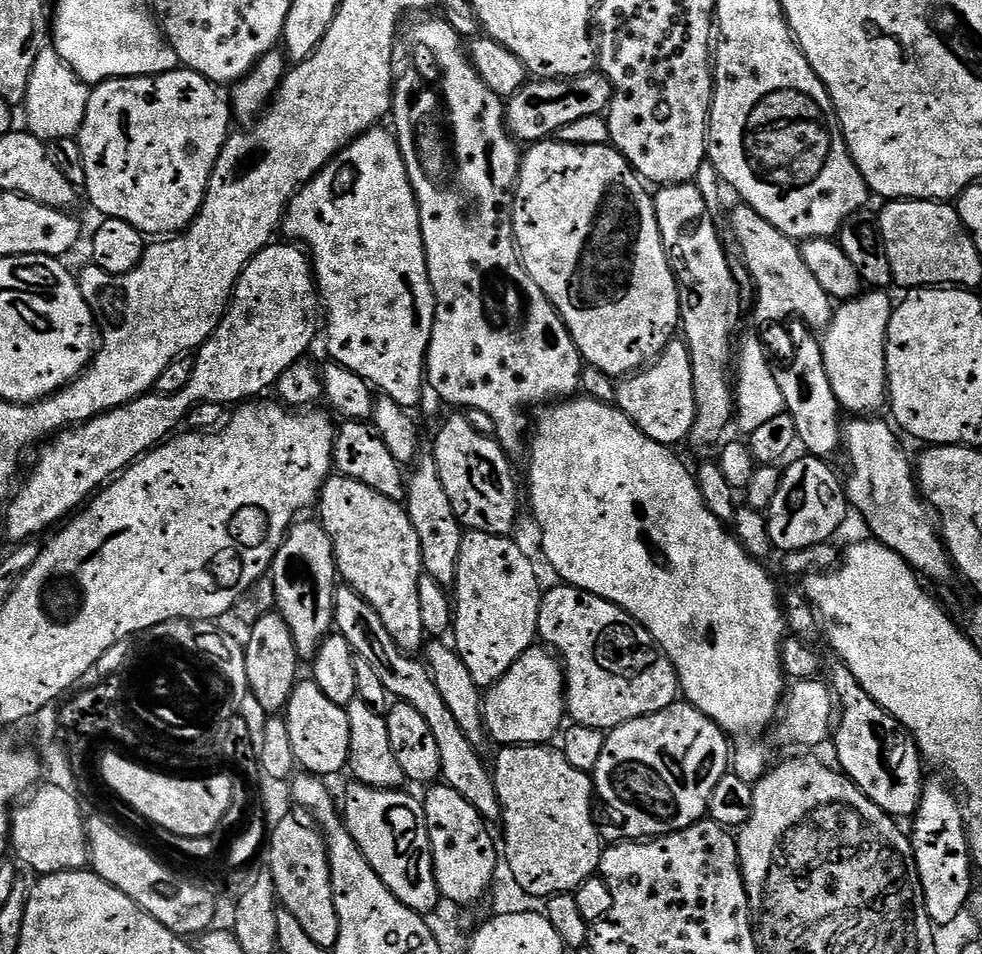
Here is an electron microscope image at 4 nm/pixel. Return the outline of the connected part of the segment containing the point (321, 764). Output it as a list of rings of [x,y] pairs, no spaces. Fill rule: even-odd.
[[[311,678],[301,679],[292,689],[282,718],[290,730],[290,746],[297,765],[307,775],[329,778],[348,768],[350,754],[350,722],[343,704],[330,702]]]

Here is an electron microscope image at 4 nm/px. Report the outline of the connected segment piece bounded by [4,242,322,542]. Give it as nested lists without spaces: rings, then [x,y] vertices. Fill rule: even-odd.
[[[283,243],[269,244],[242,270],[232,291],[232,299],[224,310],[224,317],[221,318],[220,325],[212,331],[211,338],[195,353],[194,374],[190,374],[190,382],[186,382],[181,392],[169,396],[145,394],[134,398],[114,410],[102,413],[101,416],[95,416],[85,424],[65,428],[39,449],[40,461],[33,466],[24,485],[15,489],[6,505],[8,513],[4,516],[4,528],[8,531],[9,538],[16,540],[12,542],[28,542],[36,538],[32,536],[46,531],[47,528],[55,529],[65,518],[71,517],[93,493],[119,476],[145,452],[151,452],[169,439],[187,421],[189,412],[197,404],[236,406],[241,402],[263,397],[260,395],[267,388],[269,391],[278,382],[278,378],[282,378],[282,374],[286,374],[286,370],[294,366],[294,362],[309,355],[308,347],[316,340],[316,327],[319,324],[321,327],[322,324],[316,277],[312,275],[312,261],[307,251],[295,243]]]

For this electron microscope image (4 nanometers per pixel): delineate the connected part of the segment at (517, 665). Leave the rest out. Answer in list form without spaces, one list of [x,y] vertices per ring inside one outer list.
[[[544,646],[527,648],[484,696],[484,727],[500,746],[547,745],[551,741],[548,739],[561,731],[563,720],[566,720],[564,669],[561,661]]]

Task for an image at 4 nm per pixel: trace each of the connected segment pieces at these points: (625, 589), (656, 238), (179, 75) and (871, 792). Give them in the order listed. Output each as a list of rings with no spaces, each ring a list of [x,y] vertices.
[[[569,398],[563,402],[552,402],[547,406],[541,407],[539,411],[535,413],[534,420],[534,432],[536,428],[536,437],[531,437],[530,440],[530,451],[527,453],[528,456],[528,500],[532,503],[532,512],[536,515],[536,524],[540,527],[540,544],[544,547],[544,556],[552,563],[552,568],[561,577],[559,578],[563,583],[572,585],[573,588],[581,588],[586,590],[590,594],[594,594],[598,598],[603,600],[609,600],[612,604],[617,604],[623,612],[628,612],[635,620],[639,622],[644,629],[654,638],[654,642],[659,646],[665,654],[670,658],[670,662],[674,666],[676,671],[676,677],[680,679],[680,692],[682,693],[683,699],[687,703],[692,704],[702,714],[706,714],[706,718],[710,718],[715,724],[724,731],[725,736],[731,738],[734,741],[734,771],[738,778],[749,782],[755,782],[763,778],[764,773],[768,771],[770,767],[770,761],[768,761],[768,748],[760,741],[759,736],[767,730],[768,727],[773,727],[774,721],[777,719],[778,713],[782,708],[782,701],[786,696],[786,677],[784,674],[784,662],[780,658],[780,647],[783,646],[786,639],[786,608],[782,603],[782,596],[780,600],[780,592],[776,589],[776,580],[763,568],[761,561],[757,557],[749,554],[745,550],[739,540],[736,539],[735,535],[729,529],[721,523],[718,518],[711,513],[711,510],[707,508],[706,502],[703,500],[703,496],[700,493],[699,486],[696,483],[695,475],[689,470],[678,457],[675,456],[673,449],[666,444],[659,444],[654,442],[646,434],[642,434],[642,430],[638,430],[638,426],[633,422],[625,412],[620,411],[619,408],[612,404],[604,404],[602,401],[589,399],[589,398]]]
[[[549,138],[531,145],[523,153],[520,162],[520,177],[516,180],[516,191],[512,201],[512,235],[516,237],[517,249],[522,253],[522,263],[526,274],[530,274],[538,290],[546,294],[548,301],[555,306],[560,317],[564,319],[564,325],[568,327],[568,333],[571,334],[576,349],[580,351],[581,361],[590,367],[597,367],[598,370],[602,370],[603,374],[613,378],[627,378],[647,368],[652,361],[657,360],[664,353],[664,349],[672,343],[681,327],[678,286],[668,265],[666,250],[662,246],[653,197],[650,192],[648,196],[644,187],[646,187],[645,181],[637,175],[619,149],[608,144],[598,146],[561,144],[559,139]]]
[[[187,70],[167,72],[161,76],[134,76],[131,78],[117,78],[106,80],[103,84],[95,85],[88,93],[88,105],[86,106],[86,118],[82,122],[78,133],[82,158],[86,166],[86,182],[84,188],[88,192],[88,200],[101,213],[101,217],[109,220],[121,220],[130,222],[148,238],[168,238],[173,234],[179,234],[196,219],[200,213],[200,207],[204,201],[204,192],[208,188],[208,179],[212,177],[212,171],[216,165],[216,159],[220,157],[224,143],[230,135],[228,120],[230,121],[230,108],[219,96],[217,85],[207,80],[202,74]]]
[[[836,662],[836,665],[833,666],[830,687],[839,707],[842,709],[838,716],[838,723],[834,728],[837,760],[835,760],[835,763],[838,765],[839,771],[843,772],[845,776],[849,776],[864,791],[866,798],[870,798],[870,802],[877,804],[887,816],[893,818],[901,818],[900,816],[911,818],[915,816],[916,808],[920,804],[922,785],[926,780],[926,775],[924,776],[925,765],[922,763],[919,746],[908,735],[906,729],[900,727],[900,724],[893,716],[882,711],[869,698],[866,690],[862,690],[862,686],[856,681],[854,674],[850,674],[850,670],[844,663]]]

